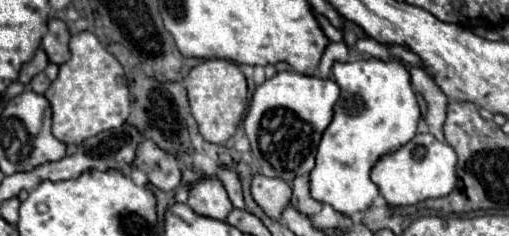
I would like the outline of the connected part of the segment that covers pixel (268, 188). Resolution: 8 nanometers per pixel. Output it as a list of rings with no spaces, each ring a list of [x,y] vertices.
[[[256,174],[252,180],[252,196],[254,200],[258,200],[258,204],[268,216],[274,216],[274,220],[280,220],[282,210],[290,202],[292,186],[280,178],[268,178],[268,176]]]

